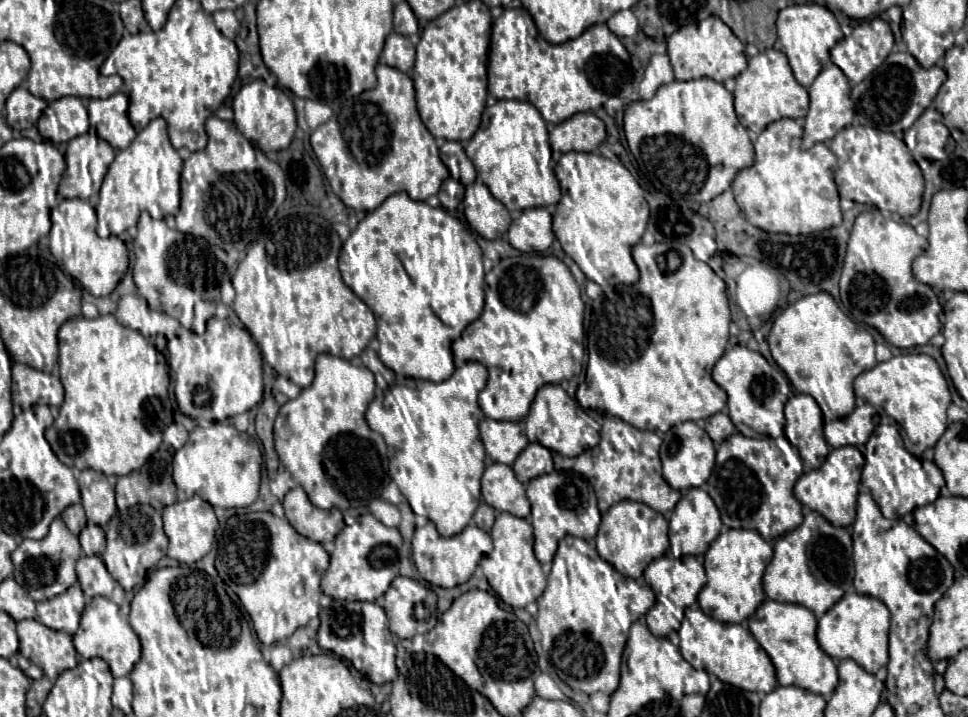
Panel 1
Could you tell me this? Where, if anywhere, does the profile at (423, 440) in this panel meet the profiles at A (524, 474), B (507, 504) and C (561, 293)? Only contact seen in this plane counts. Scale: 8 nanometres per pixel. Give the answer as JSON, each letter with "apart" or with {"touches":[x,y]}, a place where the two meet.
{"A":"apart","B":{"touches":[479,484]},"C":{"touches":[484,386]}}

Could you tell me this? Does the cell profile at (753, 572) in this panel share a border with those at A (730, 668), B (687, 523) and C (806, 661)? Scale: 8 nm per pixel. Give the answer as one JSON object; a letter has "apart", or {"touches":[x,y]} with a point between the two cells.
{"A":{"touches":[718,620]},"B":{"touches":[713,541]},"C":{"touches":[756,610]}}

